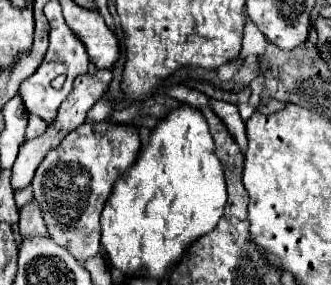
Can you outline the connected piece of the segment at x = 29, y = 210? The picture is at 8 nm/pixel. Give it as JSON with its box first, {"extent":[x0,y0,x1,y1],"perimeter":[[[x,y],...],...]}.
{"extent":[19,200,47,236],"perimeter":[[[35,200],[19,210],[19,232],[21,236],[47,236],[47,228],[43,222],[41,208]]]}

